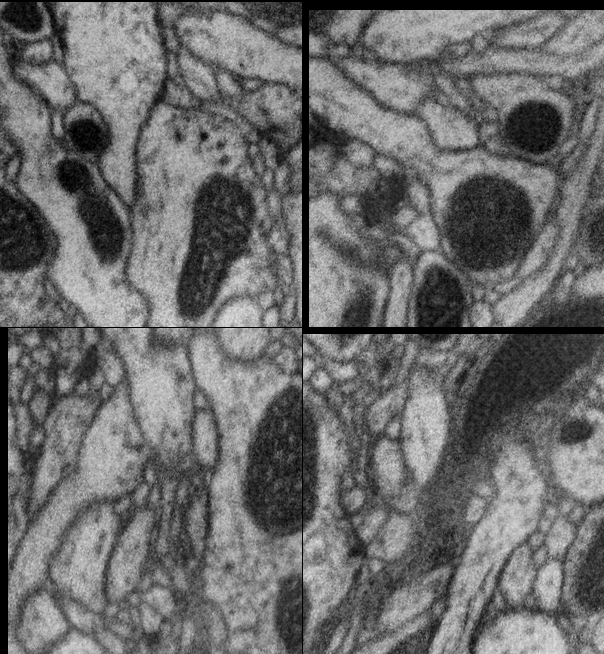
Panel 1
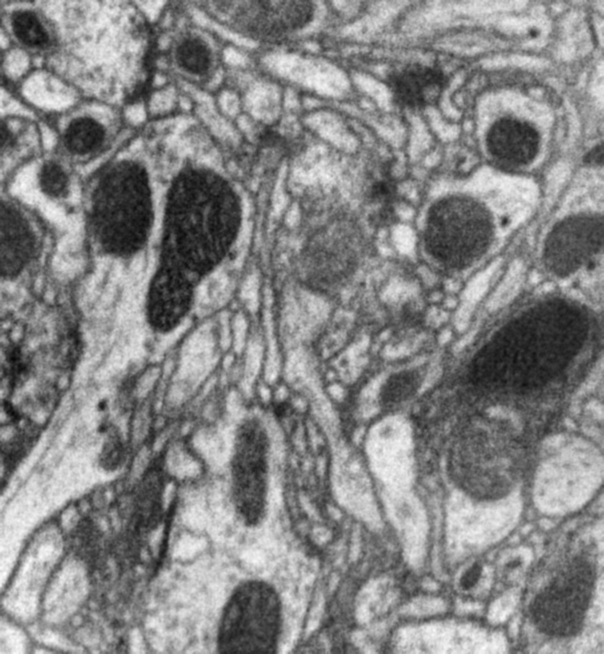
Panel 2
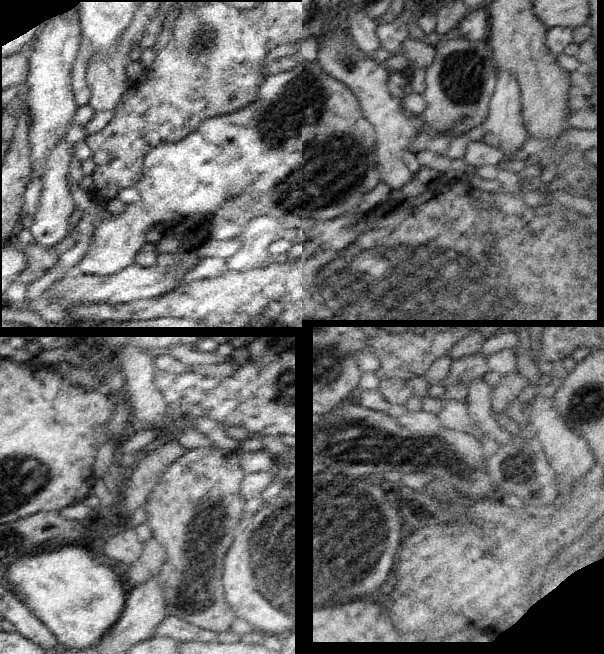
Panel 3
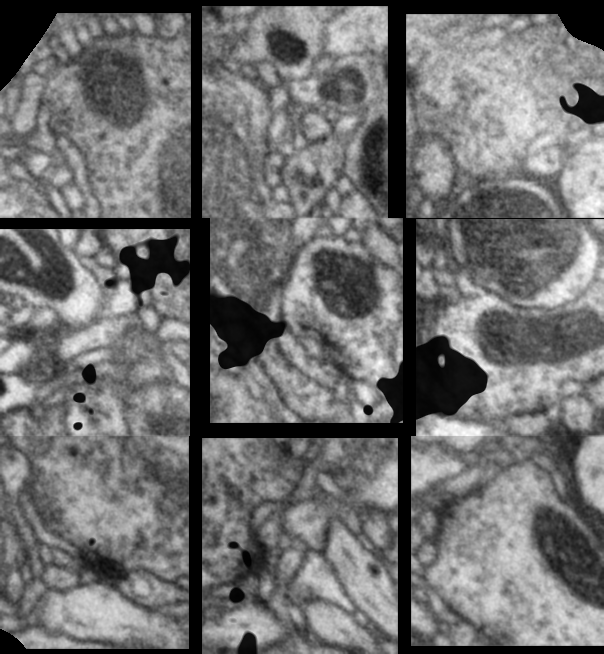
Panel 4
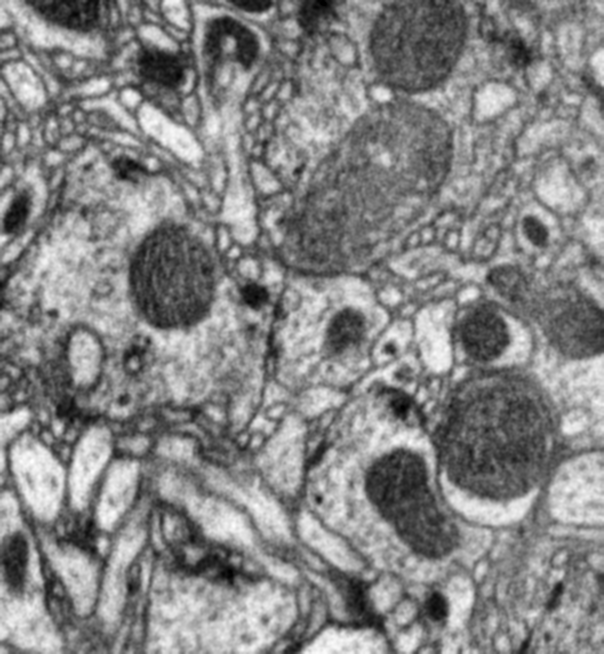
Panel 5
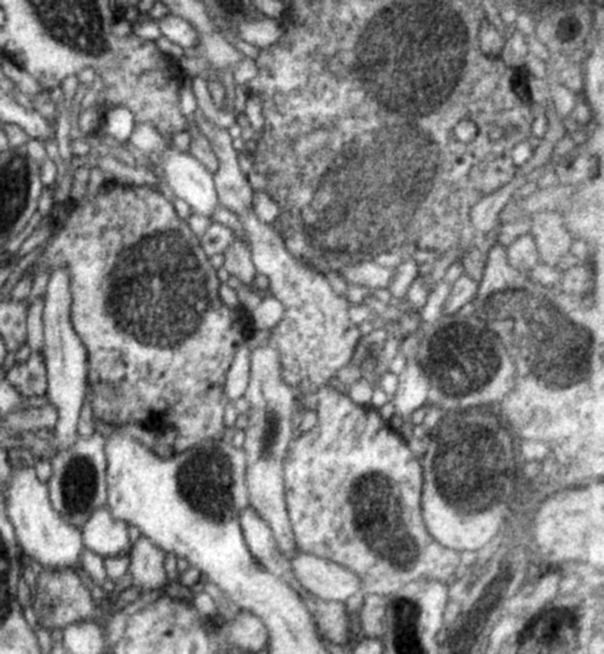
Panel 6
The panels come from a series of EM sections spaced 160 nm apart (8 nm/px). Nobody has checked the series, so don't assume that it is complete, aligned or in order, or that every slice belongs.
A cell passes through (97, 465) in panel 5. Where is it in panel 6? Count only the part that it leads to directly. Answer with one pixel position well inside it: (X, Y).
(64, 353)

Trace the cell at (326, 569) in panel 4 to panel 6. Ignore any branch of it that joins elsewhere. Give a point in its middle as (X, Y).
(103, 534)

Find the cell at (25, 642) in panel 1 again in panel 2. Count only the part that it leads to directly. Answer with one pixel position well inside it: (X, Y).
(5, 647)

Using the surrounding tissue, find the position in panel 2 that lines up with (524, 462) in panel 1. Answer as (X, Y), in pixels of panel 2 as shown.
(488, 476)

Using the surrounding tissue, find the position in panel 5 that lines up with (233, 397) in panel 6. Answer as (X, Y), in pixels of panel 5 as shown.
(255, 381)

